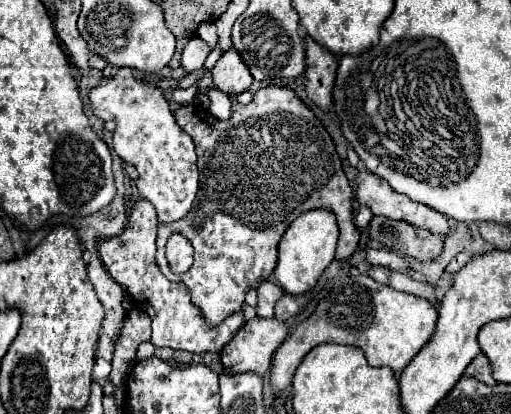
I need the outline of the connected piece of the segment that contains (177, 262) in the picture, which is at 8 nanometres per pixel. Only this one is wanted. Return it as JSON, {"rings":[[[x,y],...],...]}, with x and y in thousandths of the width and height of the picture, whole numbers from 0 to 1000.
{"rings":[[[339,565],[327,580],[327,633],[331,633],[335,657],[342,657],[342,662],[358,662],[374,647],[378,599],[374,599],[374,585],[362,570]]]}

